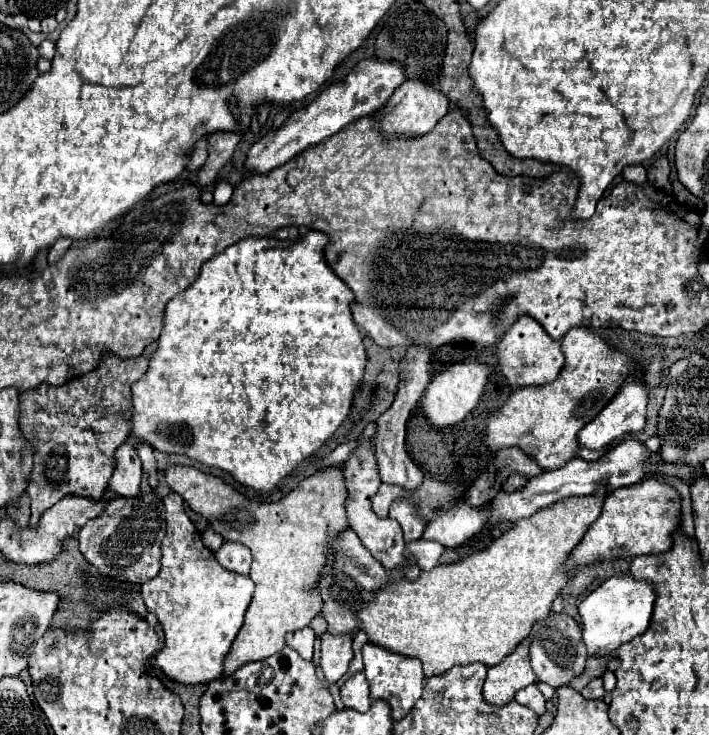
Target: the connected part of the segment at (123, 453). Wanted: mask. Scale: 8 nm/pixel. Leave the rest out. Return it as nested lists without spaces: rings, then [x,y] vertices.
[[[122,443],[116,449],[116,467],[110,477],[110,489],[122,497],[134,497],[138,495],[140,489],[140,479],[142,479],[142,463],[140,457],[136,455],[134,445]]]

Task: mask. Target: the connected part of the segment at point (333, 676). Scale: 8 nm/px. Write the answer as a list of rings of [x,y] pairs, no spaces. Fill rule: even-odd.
[[[326,631],[320,637],[320,643],[322,643],[322,647],[320,647],[320,651],[322,651],[320,667],[324,671],[324,677],[330,683],[336,683],[348,673],[348,667],[354,659],[352,635],[332,635],[332,633]]]

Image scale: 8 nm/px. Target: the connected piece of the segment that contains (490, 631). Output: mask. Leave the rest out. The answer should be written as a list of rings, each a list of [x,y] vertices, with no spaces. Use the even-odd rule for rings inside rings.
[[[600,485],[598,493],[594,493],[592,497],[588,495],[588,497],[572,497],[572,499],[558,501],[558,503],[554,503],[554,505],[550,505],[550,507],[544,507],[544,509],[536,511],[536,513],[534,513],[532,517],[528,517],[528,519],[520,519],[510,531],[506,531],[502,537],[494,539],[494,541],[492,541],[484,551],[480,551],[480,553],[470,555],[470,553],[472,553],[472,547],[466,547],[466,545],[456,547],[456,553],[458,553],[456,559],[462,559],[462,561],[452,563],[452,565],[436,565],[432,571],[422,571],[418,581],[402,579],[398,585],[386,585],[384,591],[378,591],[378,593],[376,593],[376,599],[374,599],[372,603],[368,603],[368,605],[358,613],[358,619],[360,619],[360,623],[362,623],[360,629],[364,629],[364,631],[368,633],[368,641],[372,641],[372,643],[376,643],[376,645],[382,645],[382,647],[386,647],[386,649],[390,649],[390,651],[396,651],[396,653],[400,653],[400,655],[406,655],[406,657],[418,657],[418,659],[424,663],[424,675],[426,675],[426,677],[446,673],[446,671],[452,669],[454,665],[470,665],[470,663],[476,663],[476,661],[480,661],[480,663],[486,665],[486,667],[498,665],[498,663],[506,657],[506,653],[510,653],[524,637],[528,637],[528,633],[530,633],[530,629],[532,629],[532,623],[544,619],[544,617],[550,613],[552,601],[556,599],[556,595],[560,593],[560,589],[562,589],[562,587],[568,583],[568,579],[572,577],[572,573],[566,573],[566,569],[564,569],[564,559],[570,555],[572,547],[580,543],[580,539],[584,537],[584,533],[588,531],[588,527],[598,519],[600,509],[602,509],[604,495],[606,495],[606,489],[604,489],[604,485]]]

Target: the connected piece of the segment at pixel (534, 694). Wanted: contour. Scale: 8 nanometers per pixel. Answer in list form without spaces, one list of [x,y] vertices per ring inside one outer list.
[[[534,683],[528,685],[528,687],[524,687],[524,689],[520,689],[514,699],[516,699],[520,705],[532,709],[536,715],[546,713],[546,699],[544,699],[544,695],[538,691],[538,687],[536,687]]]

